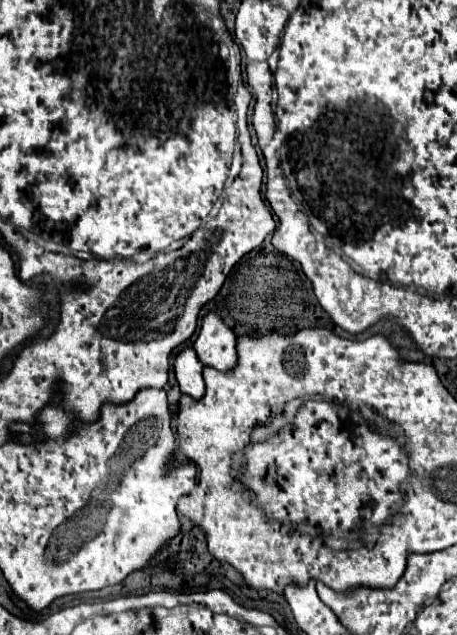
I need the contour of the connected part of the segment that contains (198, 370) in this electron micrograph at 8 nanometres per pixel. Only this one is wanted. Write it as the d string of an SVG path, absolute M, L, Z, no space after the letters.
M184 347L174 359L174 371L182 393L198 399L204 395L204 379L202 379L202 363L192 347Z

